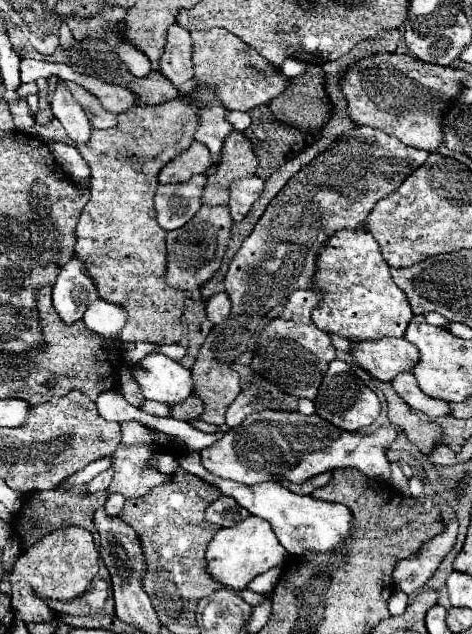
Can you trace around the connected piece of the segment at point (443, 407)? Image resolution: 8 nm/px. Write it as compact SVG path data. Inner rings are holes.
M400 372L394 380L392 380L392 386L396 390L396 394L412 408L412 410L420 410L432 418L436 416L446 416L448 414L448 404L444 400L436 400L428 394L424 394L418 384L416 384L416 378L412 372Z

